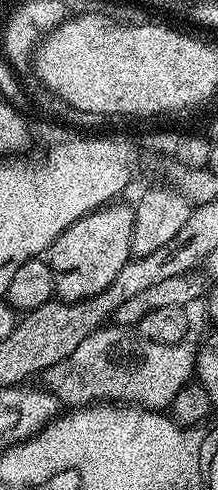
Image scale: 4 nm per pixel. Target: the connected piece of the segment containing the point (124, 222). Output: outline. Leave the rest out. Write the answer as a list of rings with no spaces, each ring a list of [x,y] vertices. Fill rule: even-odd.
[[[111,203],[77,219],[49,250],[49,264],[55,276],[54,296],[60,301],[84,301],[97,295],[117,279],[117,271],[131,260],[131,228],[135,210],[130,204]]]

